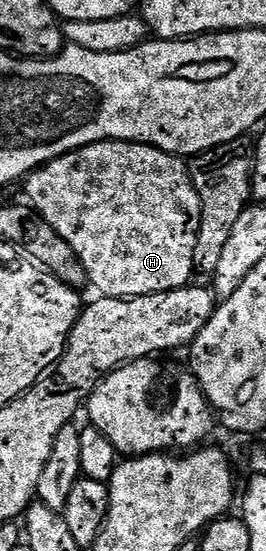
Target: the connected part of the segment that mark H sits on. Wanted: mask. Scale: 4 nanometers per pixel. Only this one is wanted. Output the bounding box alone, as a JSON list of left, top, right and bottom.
[23,142,202,298]

